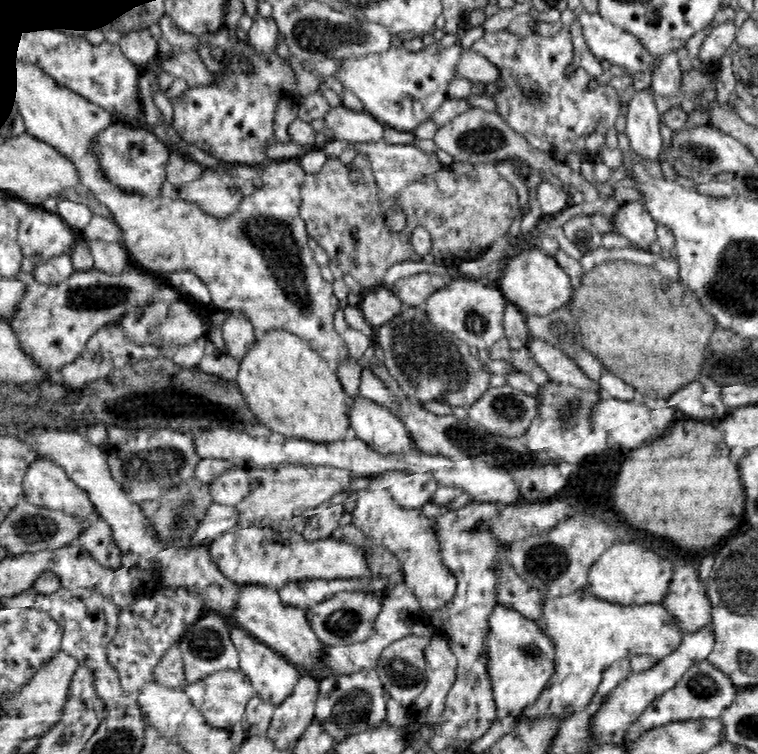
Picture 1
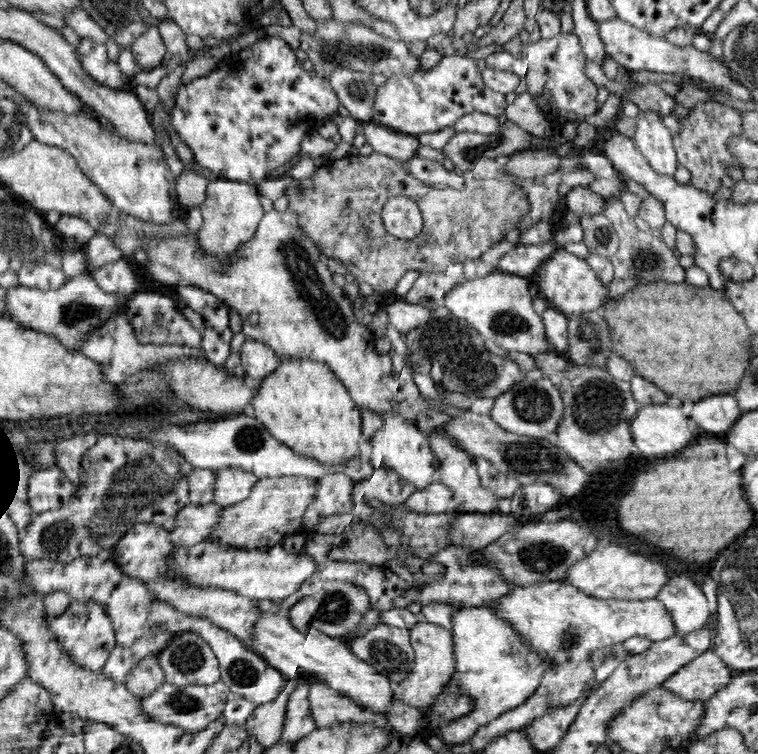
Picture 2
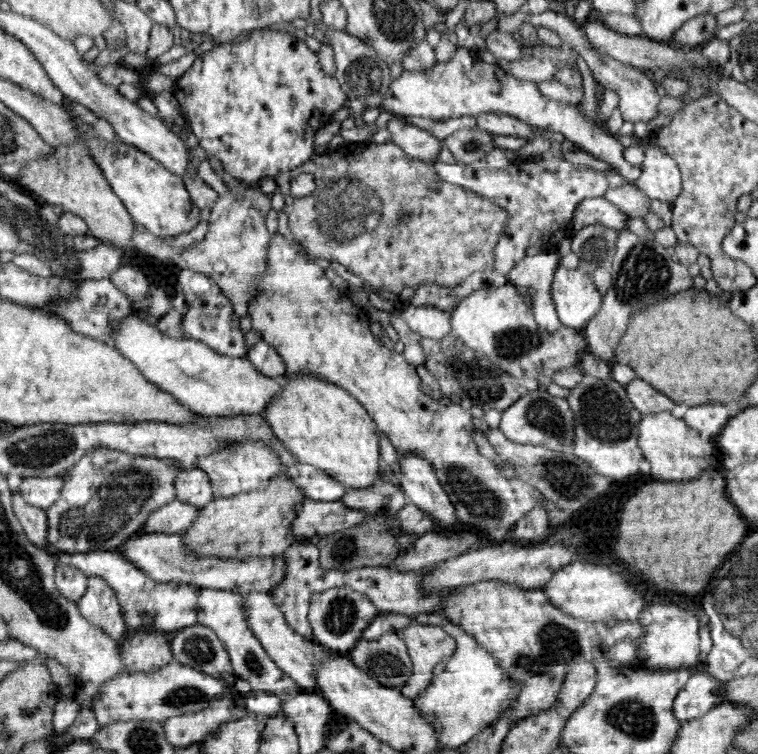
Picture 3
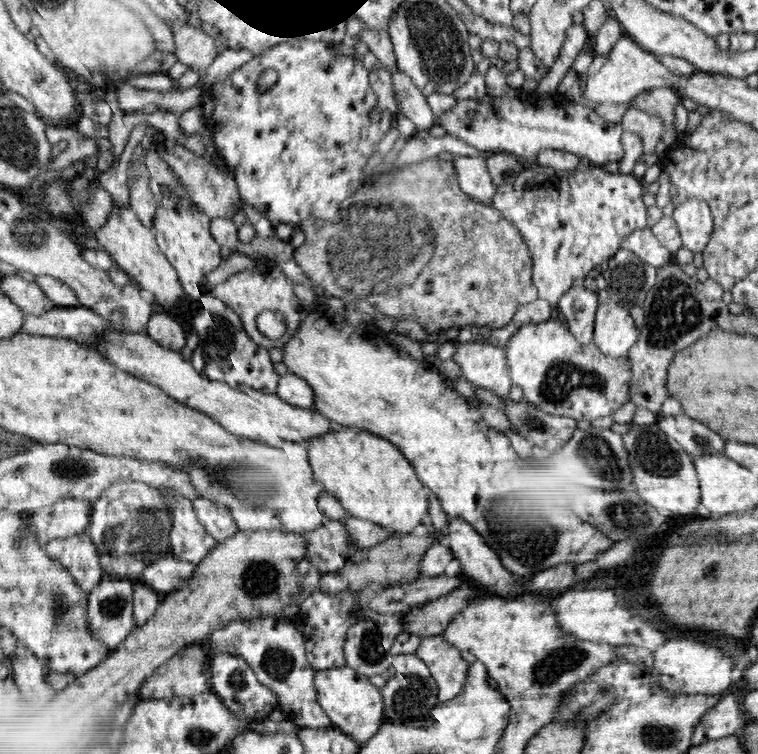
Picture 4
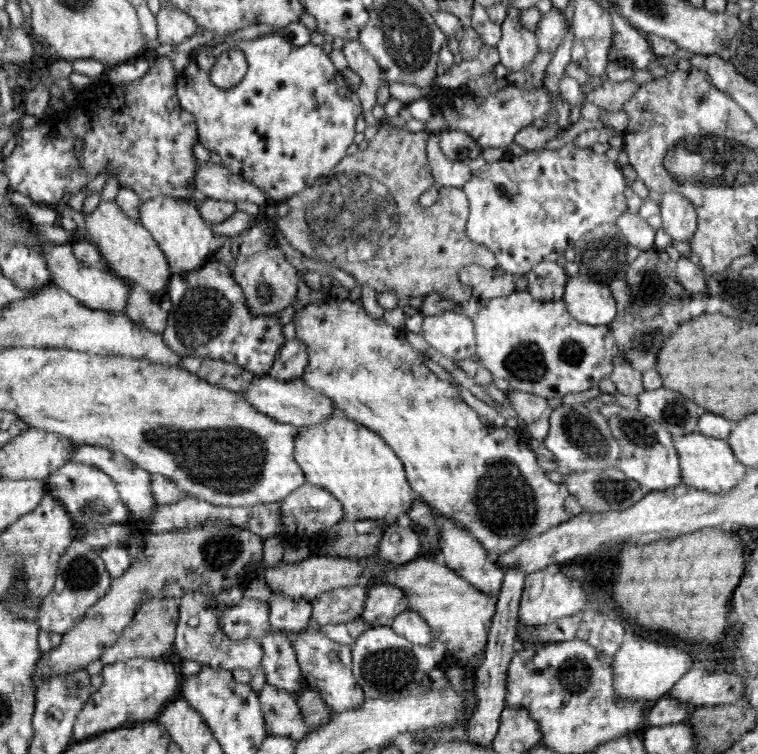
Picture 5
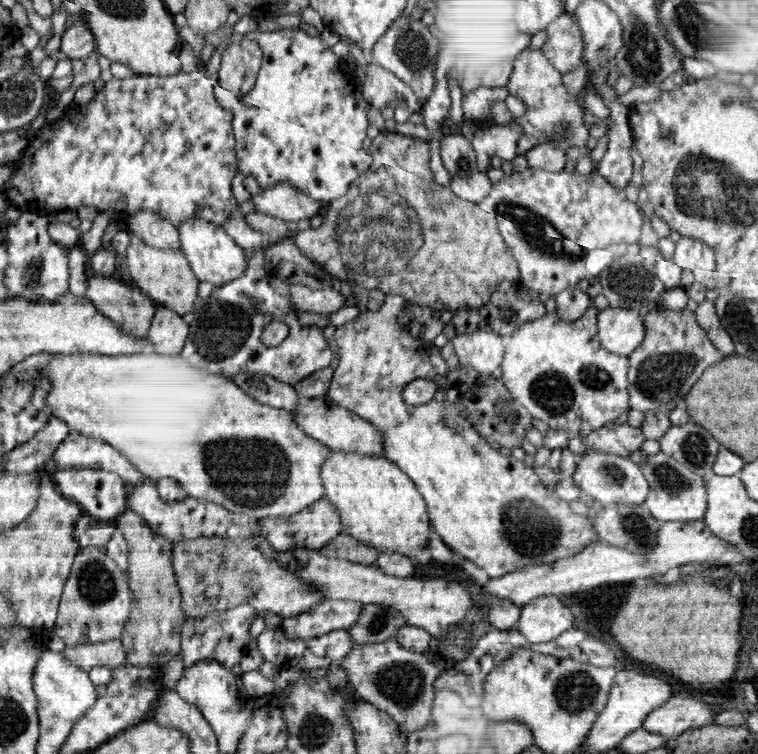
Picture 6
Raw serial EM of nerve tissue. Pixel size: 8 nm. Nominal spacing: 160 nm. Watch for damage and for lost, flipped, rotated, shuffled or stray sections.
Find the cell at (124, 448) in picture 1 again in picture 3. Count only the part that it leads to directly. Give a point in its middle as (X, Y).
(107, 497)

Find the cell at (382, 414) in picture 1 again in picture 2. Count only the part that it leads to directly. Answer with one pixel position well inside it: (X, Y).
(403, 449)

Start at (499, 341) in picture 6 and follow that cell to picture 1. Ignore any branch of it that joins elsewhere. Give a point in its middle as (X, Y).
(379, 305)

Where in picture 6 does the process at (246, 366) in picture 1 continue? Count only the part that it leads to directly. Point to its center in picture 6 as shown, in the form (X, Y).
(379, 503)

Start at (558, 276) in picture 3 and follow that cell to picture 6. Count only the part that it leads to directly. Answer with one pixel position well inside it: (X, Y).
(622, 333)

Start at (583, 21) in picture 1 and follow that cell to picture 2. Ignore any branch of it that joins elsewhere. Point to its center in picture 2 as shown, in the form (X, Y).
(635, 49)

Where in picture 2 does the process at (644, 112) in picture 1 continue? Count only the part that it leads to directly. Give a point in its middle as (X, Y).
(652, 139)

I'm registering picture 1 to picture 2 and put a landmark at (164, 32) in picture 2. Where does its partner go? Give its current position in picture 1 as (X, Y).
(160, 32)

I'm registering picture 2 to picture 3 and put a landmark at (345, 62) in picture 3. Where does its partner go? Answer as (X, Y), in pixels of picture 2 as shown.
(342, 76)

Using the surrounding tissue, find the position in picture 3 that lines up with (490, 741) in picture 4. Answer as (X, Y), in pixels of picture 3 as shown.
(468, 718)

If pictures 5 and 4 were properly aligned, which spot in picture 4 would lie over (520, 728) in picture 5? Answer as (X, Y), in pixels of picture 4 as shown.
(545, 749)

